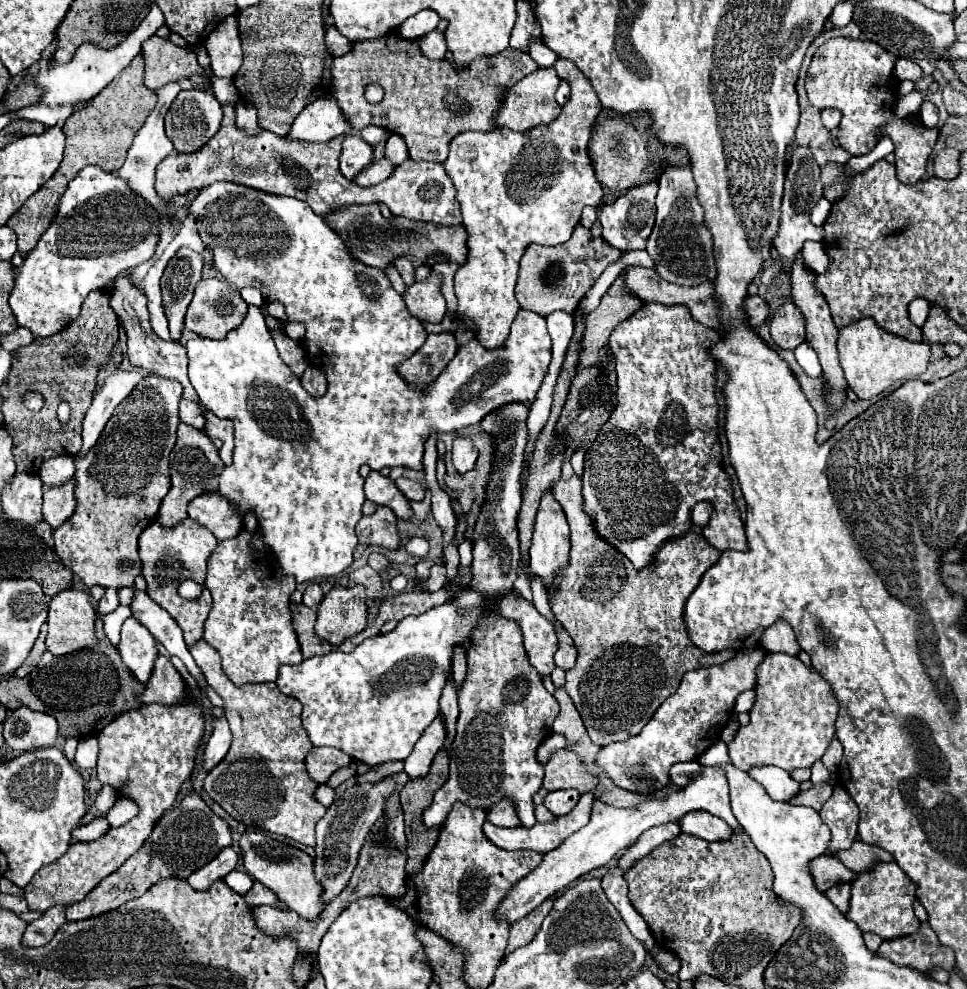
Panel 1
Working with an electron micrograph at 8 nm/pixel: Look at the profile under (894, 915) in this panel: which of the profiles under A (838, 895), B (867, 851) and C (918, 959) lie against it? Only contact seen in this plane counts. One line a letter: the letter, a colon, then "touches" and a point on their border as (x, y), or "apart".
A: touches (850, 898)
B: touches (875, 865)
C: touches (903, 935)

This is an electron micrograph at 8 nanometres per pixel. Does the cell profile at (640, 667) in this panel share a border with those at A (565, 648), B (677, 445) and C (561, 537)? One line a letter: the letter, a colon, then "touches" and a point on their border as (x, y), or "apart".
A: touches (573, 643)
B: touches (612, 545)
C: touches (569, 537)

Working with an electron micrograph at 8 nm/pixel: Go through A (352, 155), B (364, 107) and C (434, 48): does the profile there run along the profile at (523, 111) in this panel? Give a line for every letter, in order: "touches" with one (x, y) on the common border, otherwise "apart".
A: apart
B: touches (507, 90)
C: apart

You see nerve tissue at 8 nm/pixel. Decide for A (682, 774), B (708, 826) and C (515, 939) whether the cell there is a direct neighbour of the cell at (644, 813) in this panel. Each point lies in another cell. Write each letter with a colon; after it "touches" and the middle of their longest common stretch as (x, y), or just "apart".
A: touches (691, 776)
B: touches (710, 814)
C: touches (530, 911)

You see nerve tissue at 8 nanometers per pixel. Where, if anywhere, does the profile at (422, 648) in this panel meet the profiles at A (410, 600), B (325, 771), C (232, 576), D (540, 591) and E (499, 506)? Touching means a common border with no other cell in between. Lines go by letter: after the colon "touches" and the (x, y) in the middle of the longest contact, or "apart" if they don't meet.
A: touches (425, 611)
B: touches (336, 748)
C: touches (287, 664)
D: touches (541, 613)
E: touches (486, 595)

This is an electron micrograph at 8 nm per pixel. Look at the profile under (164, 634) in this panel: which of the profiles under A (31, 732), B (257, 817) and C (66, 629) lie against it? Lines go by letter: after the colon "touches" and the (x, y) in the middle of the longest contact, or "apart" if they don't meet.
A: apart
B: touches (205, 678)
C: apart

